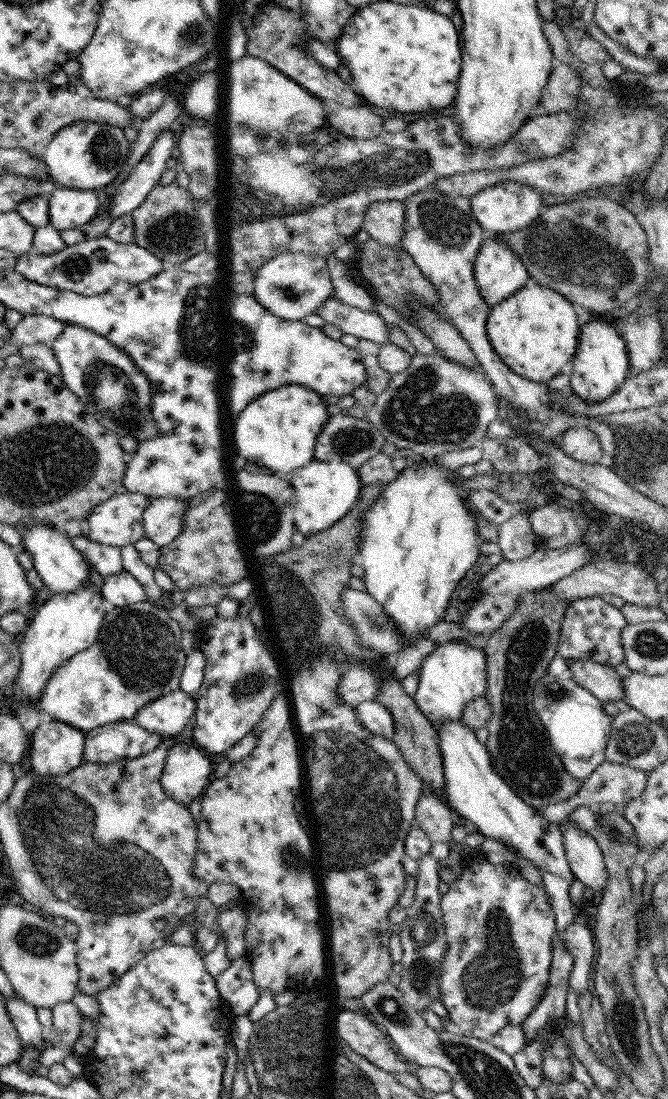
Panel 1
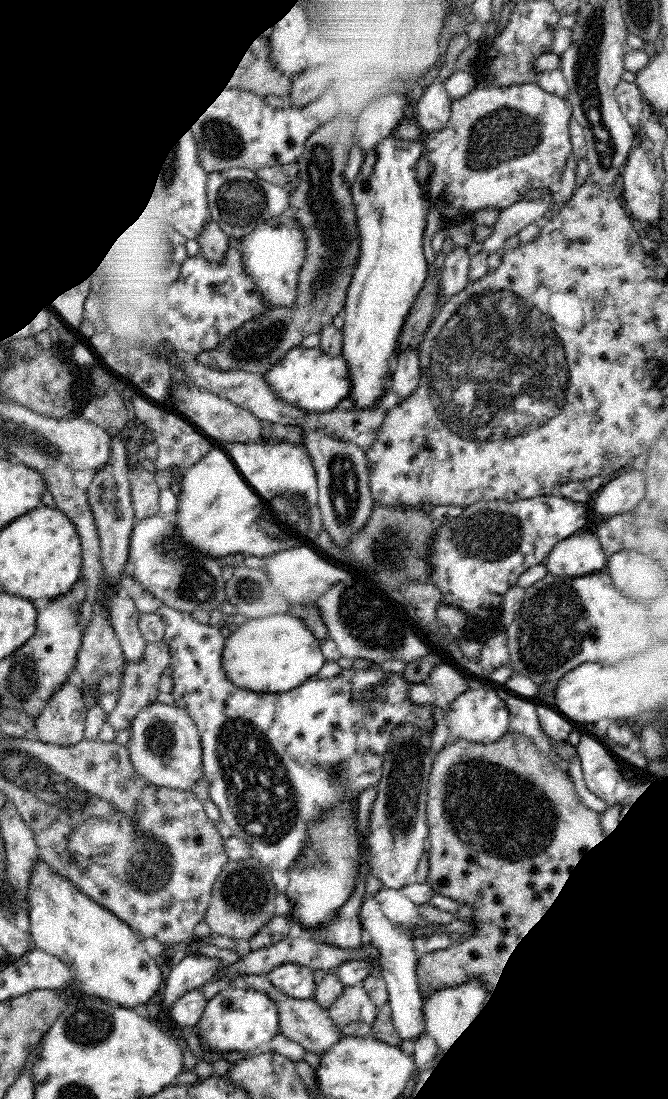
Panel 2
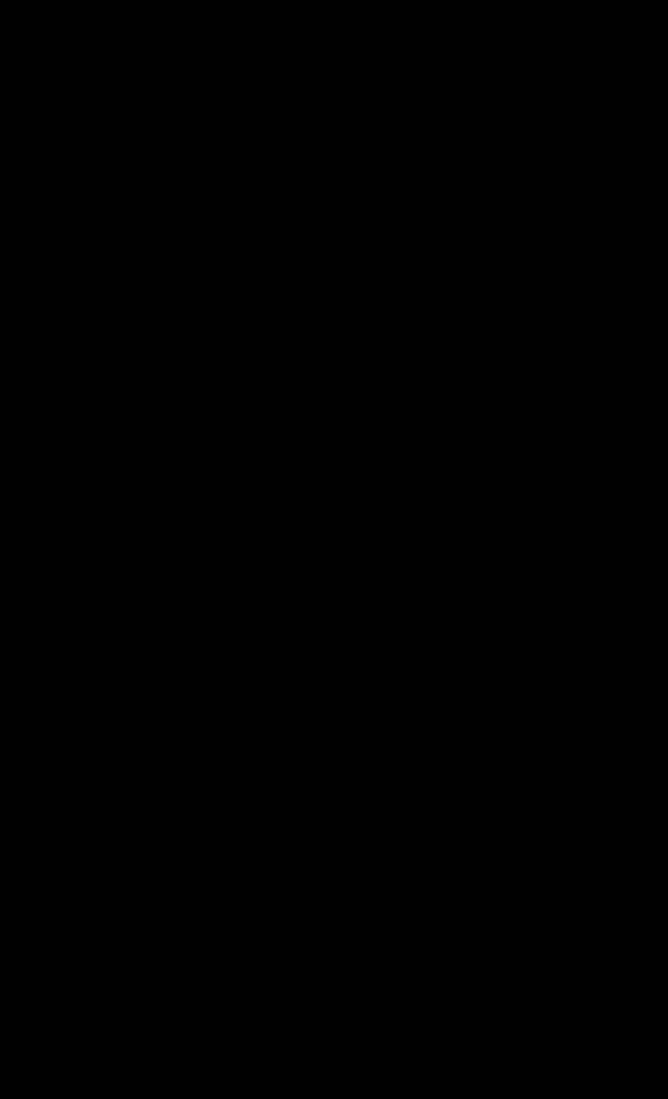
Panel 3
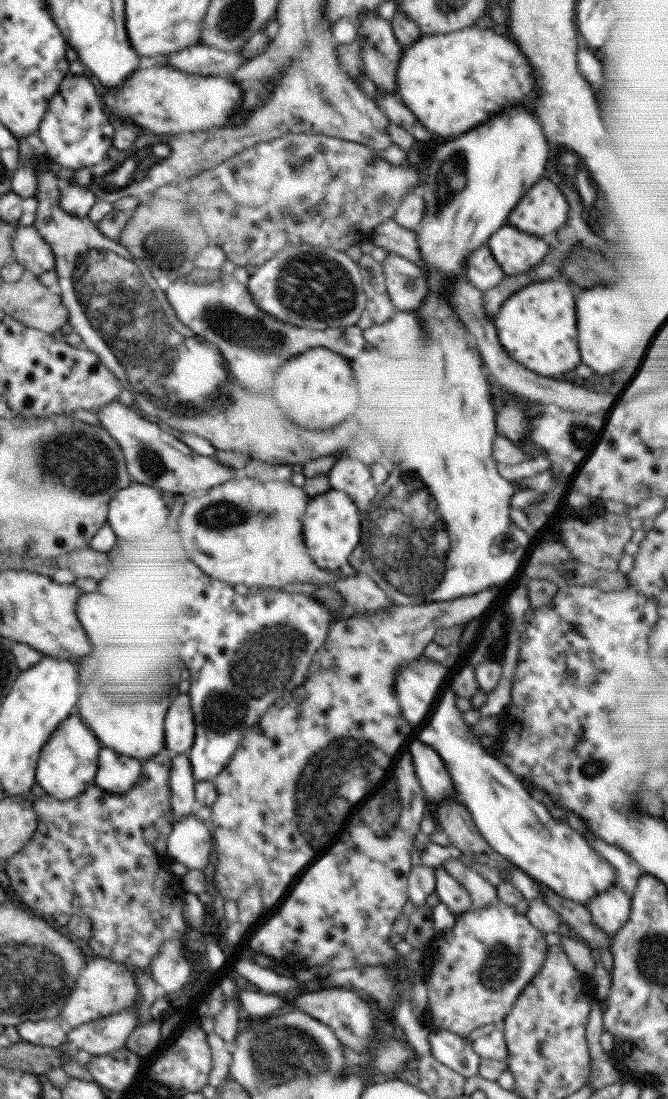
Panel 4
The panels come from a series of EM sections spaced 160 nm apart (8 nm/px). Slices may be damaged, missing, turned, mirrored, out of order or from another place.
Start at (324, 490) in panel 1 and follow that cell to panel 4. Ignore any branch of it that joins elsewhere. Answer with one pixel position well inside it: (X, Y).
(333, 522)

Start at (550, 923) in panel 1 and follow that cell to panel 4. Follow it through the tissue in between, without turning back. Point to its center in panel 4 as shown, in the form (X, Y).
(481, 968)

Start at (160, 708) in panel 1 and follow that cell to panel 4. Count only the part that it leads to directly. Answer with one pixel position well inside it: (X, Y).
(180, 723)

